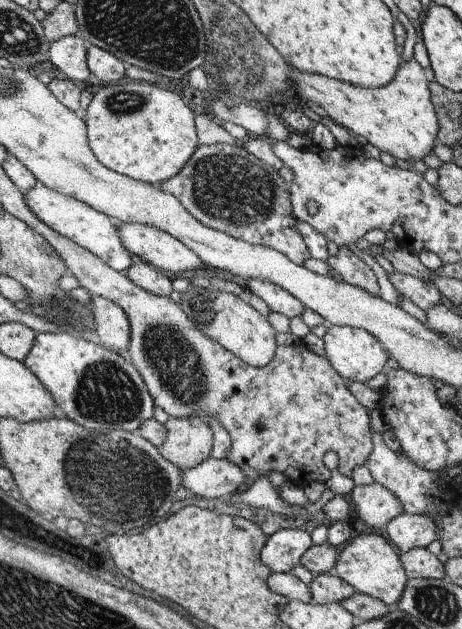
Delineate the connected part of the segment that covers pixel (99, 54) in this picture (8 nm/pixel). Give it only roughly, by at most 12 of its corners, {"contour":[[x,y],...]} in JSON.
{"contour":[[91,45],[89,70],[107,85],[126,74],[127,65]]}

